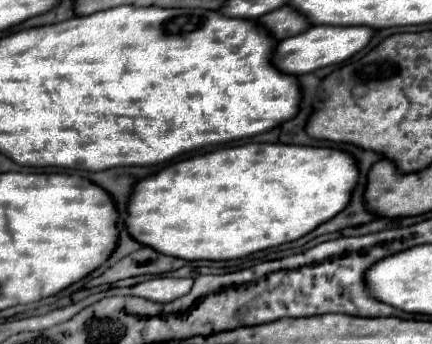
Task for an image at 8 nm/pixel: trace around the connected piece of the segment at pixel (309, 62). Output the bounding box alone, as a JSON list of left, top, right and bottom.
[274,25,374,75]

